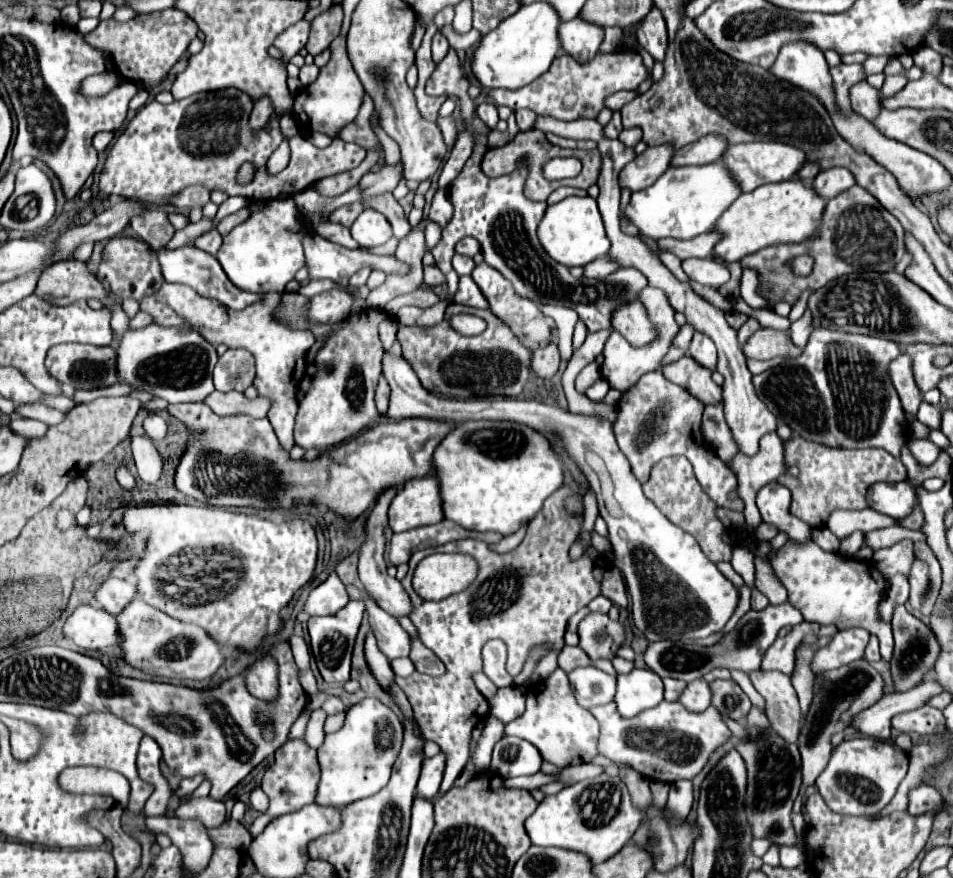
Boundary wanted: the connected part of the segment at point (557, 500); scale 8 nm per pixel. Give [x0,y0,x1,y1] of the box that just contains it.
[396,486,600,794]

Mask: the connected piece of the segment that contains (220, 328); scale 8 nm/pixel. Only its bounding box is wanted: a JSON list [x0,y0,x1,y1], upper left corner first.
[140,284,316,450]

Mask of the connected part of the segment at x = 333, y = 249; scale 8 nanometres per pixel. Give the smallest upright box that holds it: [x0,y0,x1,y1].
[304,234,410,290]

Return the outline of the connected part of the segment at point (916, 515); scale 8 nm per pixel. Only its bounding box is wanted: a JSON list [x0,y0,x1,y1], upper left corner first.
[896,506,924,530]

